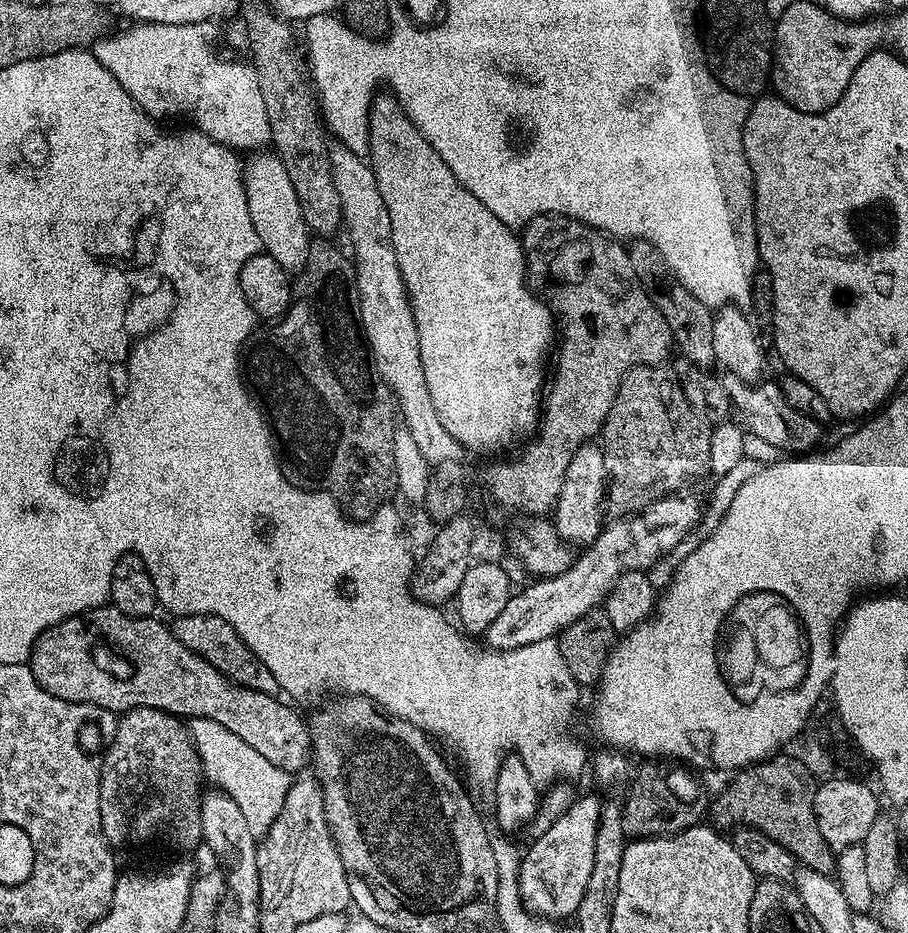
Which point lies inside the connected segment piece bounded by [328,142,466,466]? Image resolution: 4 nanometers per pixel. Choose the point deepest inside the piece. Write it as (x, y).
(390, 331)

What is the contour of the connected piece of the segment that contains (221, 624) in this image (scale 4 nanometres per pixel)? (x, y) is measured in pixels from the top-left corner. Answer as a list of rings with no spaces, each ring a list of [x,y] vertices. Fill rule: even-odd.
[[[198,614],[176,616],[173,621],[170,627],[172,633],[178,638],[178,642],[182,642],[182,646],[186,646],[191,652],[210,662],[210,666],[217,668],[223,676],[250,690],[258,690],[262,694],[275,696],[280,692],[274,674],[266,670],[264,663],[254,654],[254,650],[250,650],[250,646],[246,646],[246,642],[236,633],[234,626],[230,626],[230,622],[217,616],[199,616]]]

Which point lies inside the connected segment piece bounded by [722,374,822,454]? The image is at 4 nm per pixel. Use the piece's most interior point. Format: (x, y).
(766, 411)

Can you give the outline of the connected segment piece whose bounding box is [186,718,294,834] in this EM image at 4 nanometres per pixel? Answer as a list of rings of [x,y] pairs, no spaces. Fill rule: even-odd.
[[[191,718],[186,727],[200,755],[205,777],[209,781],[213,780],[216,783],[213,785],[219,791],[230,794],[230,798],[234,798],[234,802],[242,806],[242,814],[246,814],[246,822],[250,822],[252,832],[267,832],[286,802],[288,791],[294,783],[293,777],[286,770],[274,766],[274,762],[262,758],[258,750],[246,746],[246,742],[238,738],[238,734],[230,734],[226,726],[210,718]]]

